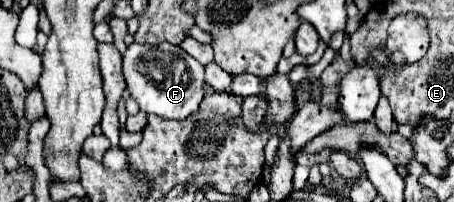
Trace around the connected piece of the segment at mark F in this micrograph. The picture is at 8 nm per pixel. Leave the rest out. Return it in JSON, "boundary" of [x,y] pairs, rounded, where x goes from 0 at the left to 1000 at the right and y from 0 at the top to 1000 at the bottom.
{"boundary":[[[355,208],[346,228],[289,218],[271,267],[271,366],[280,396],[280,446],[324,564],[407,594],[452,485],[452,327],[377,208]]]}

